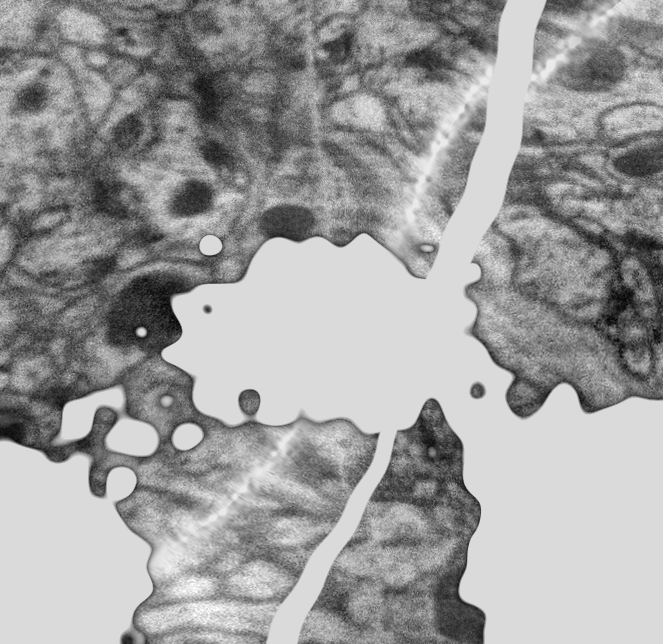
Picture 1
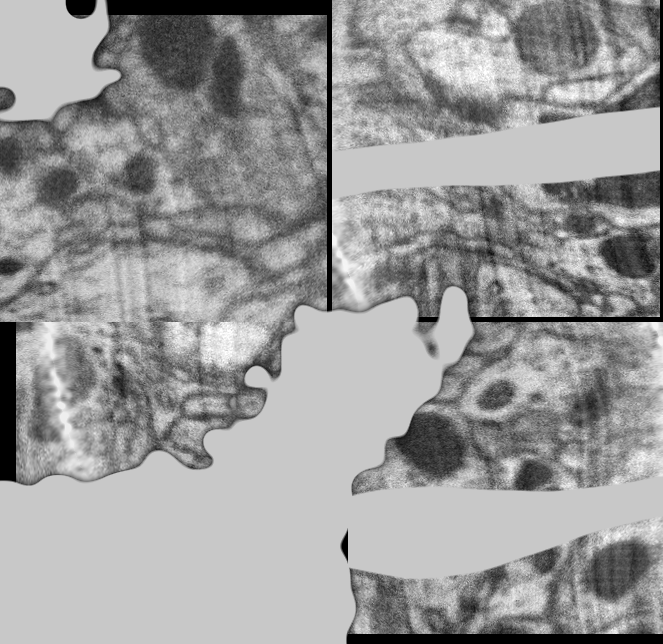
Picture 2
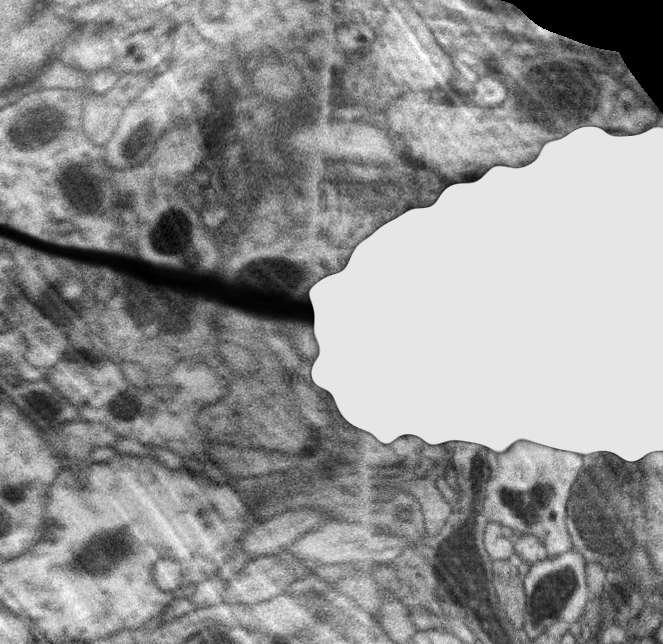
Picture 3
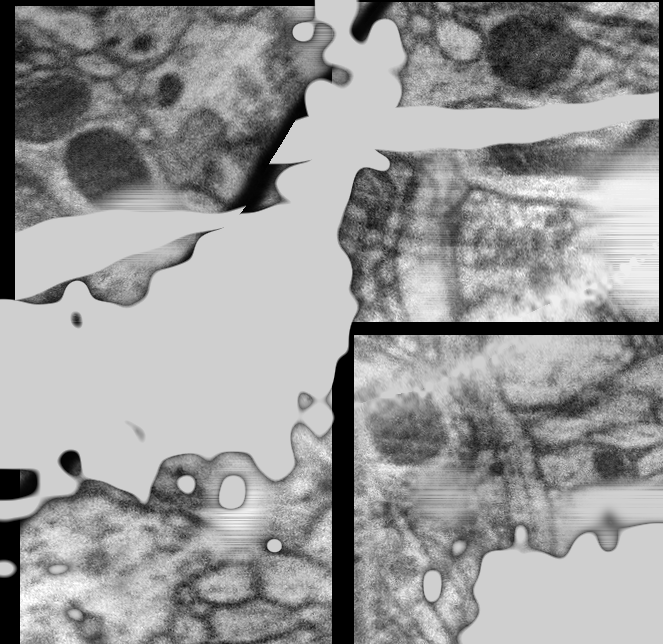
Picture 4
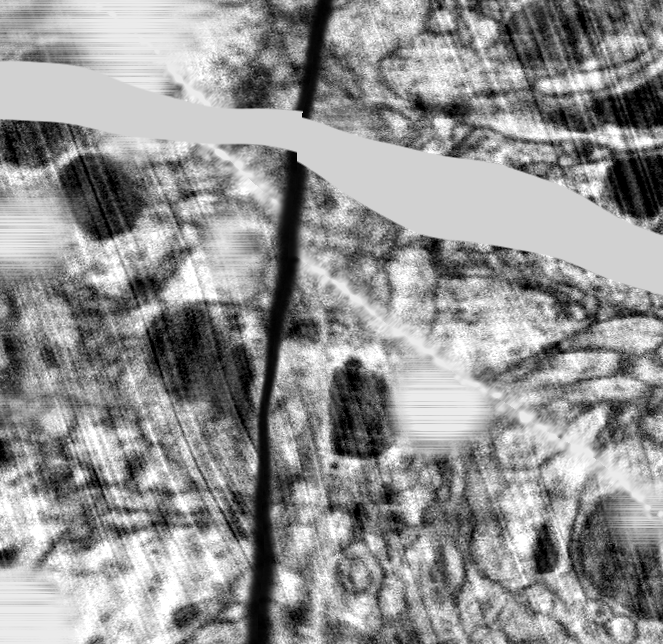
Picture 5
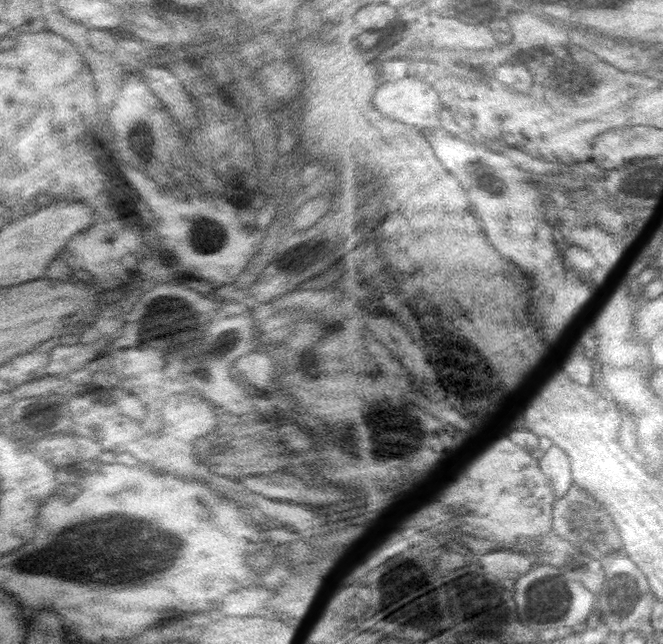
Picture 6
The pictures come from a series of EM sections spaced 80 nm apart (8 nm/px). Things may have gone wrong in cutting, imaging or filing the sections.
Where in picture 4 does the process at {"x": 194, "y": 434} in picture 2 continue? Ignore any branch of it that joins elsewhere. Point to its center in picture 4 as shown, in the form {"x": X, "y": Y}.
{"x": 567, "y": 469}

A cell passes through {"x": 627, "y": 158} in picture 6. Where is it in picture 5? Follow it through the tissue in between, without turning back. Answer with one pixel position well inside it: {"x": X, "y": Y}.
{"x": 568, "y": 84}

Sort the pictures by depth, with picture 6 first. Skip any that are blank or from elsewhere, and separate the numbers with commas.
6, 1, 3, 2, 5, 4

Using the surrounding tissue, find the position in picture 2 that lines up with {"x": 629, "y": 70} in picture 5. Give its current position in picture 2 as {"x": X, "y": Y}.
{"x": 620, "y": 81}

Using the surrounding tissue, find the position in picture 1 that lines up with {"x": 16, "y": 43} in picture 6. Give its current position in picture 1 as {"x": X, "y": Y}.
{"x": 16, "y": 70}

